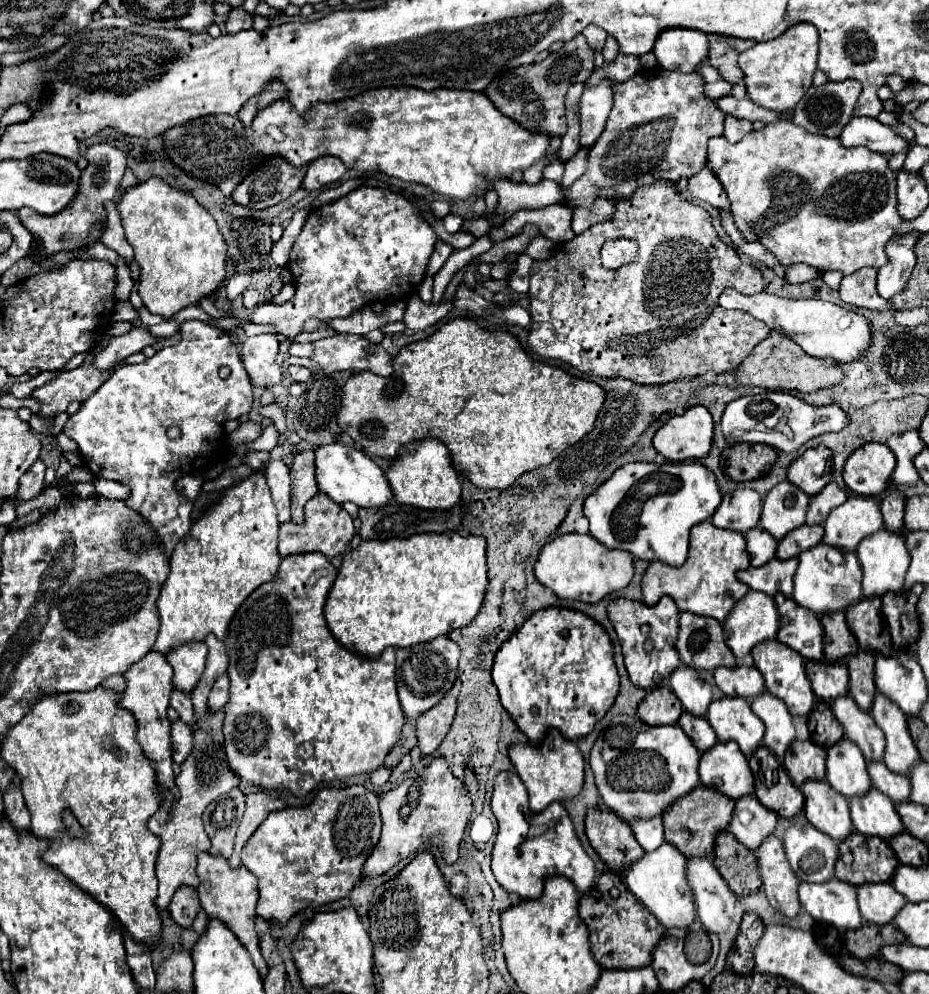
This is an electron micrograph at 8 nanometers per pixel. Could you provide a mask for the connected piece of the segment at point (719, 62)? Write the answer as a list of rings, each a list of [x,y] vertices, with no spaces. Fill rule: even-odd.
[[[709,35],[709,63],[719,71],[719,75],[729,83],[739,83],[743,73],[737,65],[739,53],[753,47],[753,41],[723,37],[723,35]]]

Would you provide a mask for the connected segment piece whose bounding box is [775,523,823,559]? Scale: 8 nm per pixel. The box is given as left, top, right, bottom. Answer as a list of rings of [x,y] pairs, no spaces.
[[[801,525],[801,529],[793,529],[783,541],[779,541],[777,559],[791,559],[797,557],[801,551],[811,549],[813,545],[819,545],[823,539],[823,527],[821,525]]]

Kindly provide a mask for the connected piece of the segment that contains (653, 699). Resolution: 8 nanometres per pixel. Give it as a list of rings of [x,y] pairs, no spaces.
[[[661,685],[645,695],[639,703],[639,717],[647,725],[675,725],[683,713],[681,703],[667,685]]]

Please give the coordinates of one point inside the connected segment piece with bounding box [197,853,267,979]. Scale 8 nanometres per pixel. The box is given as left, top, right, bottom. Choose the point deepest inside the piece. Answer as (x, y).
(230, 895)

